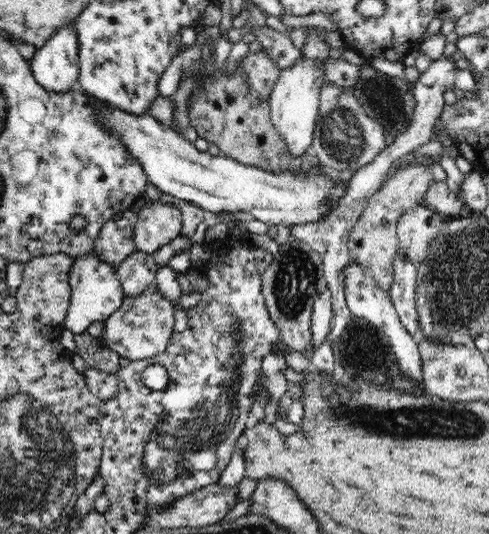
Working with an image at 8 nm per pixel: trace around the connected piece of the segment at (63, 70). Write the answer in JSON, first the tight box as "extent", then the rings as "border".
{"extent":[30,22,79,93],"border":[[[75,22],[68,23],[66,27],[58,29],[52,33],[52,37],[44,43],[42,47],[35,49],[30,67],[36,81],[46,91],[55,91],[56,93],[66,93],[72,88],[77,87],[79,76],[79,49],[75,29]]]}

